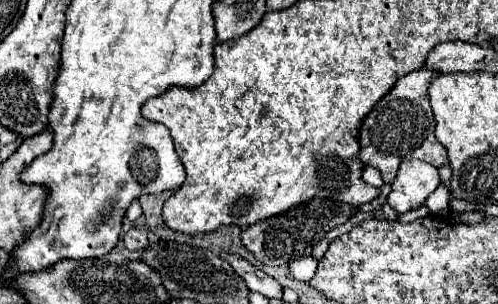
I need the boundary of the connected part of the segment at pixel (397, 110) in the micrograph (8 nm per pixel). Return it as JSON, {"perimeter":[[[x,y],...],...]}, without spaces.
{"perimeter":[[[428,68],[410,72],[408,76],[402,76],[394,88],[374,106],[374,110],[364,118],[360,132],[358,132],[358,158],[364,168],[372,166],[380,170],[382,180],[386,184],[392,184],[396,178],[398,166],[402,160],[424,160],[436,168],[448,164],[448,152],[434,136],[434,114],[428,102],[428,84],[434,78],[434,72]]]}

